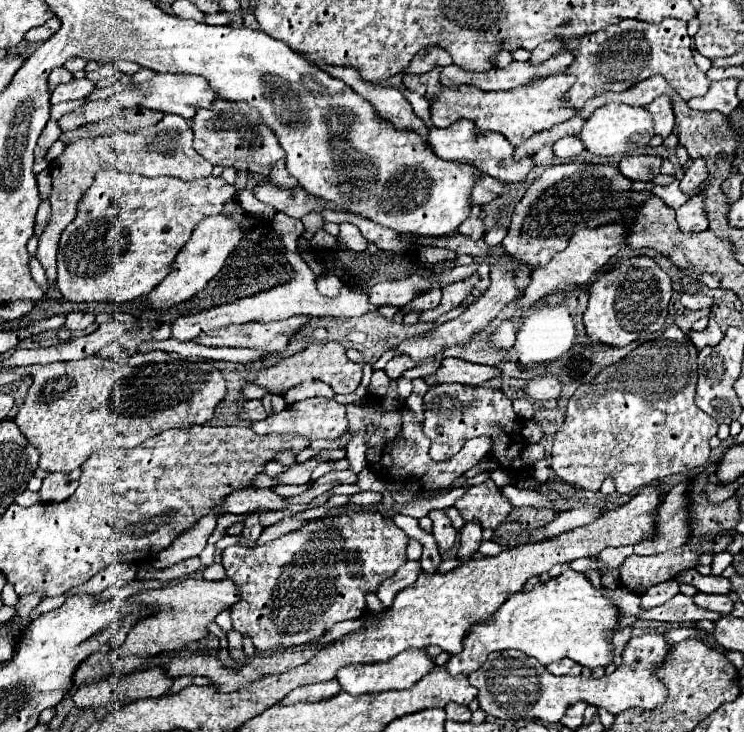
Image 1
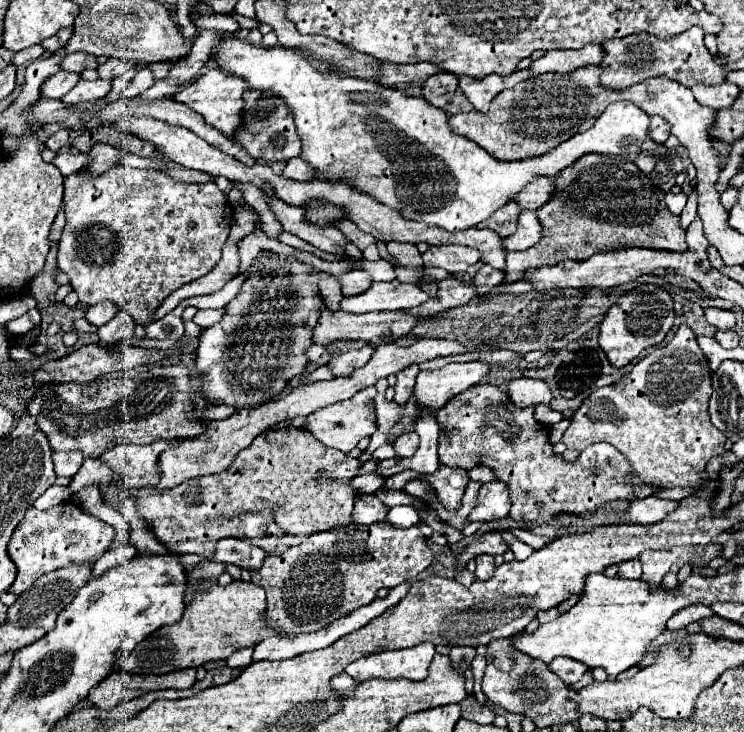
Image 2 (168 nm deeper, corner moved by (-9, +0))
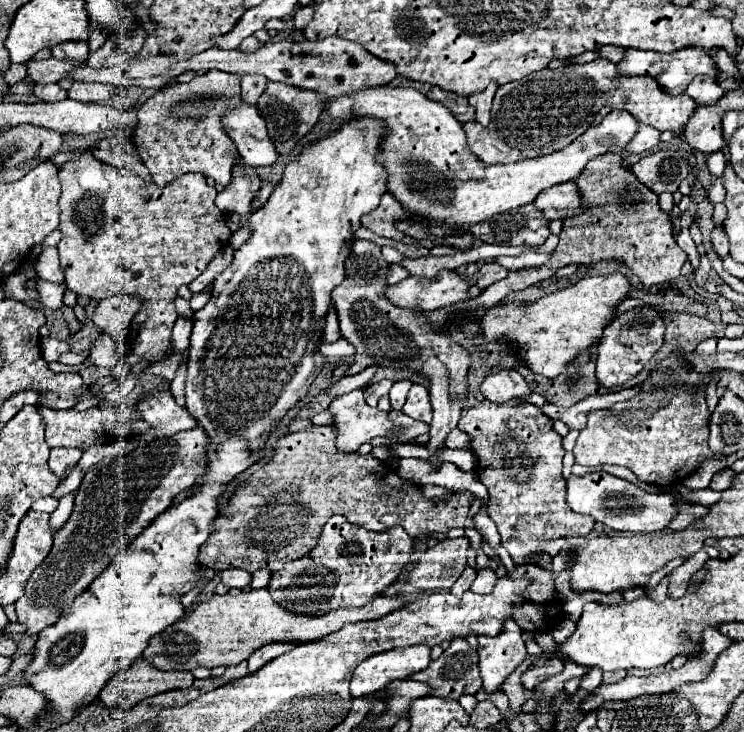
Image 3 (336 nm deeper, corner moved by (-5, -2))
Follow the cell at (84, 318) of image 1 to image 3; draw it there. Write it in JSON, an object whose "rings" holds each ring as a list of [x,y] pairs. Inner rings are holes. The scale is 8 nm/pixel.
{"rings":[[[115,295],[105,301],[99,301],[91,319],[101,331],[109,333],[115,341],[121,341],[129,333],[129,325],[137,309],[139,299],[129,295]]]}

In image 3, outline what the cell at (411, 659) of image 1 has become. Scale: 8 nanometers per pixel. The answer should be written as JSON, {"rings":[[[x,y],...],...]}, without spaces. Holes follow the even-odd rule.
{"rings":[[[413,645],[405,649],[391,649],[367,657],[351,677],[351,695],[365,697],[393,679],[409,679],[417,671],[423,671],[431,663],[429,645]]]}

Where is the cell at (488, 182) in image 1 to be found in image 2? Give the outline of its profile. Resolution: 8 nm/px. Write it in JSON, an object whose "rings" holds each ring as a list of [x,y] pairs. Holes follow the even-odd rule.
{"rings":[[[535,177],[521,193],[515,195],[513,201],[519,203],[521,209],[537,211],[545,201],[549,201],[553,193],[553,179],[551,177]]]}

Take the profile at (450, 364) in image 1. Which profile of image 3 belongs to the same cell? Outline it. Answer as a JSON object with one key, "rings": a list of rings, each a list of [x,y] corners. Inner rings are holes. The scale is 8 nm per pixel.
{"rings":[[[415,383],[415,385],[411,387],[411,391],[409,391],[409,395],[407,395],[407,401],[405,401],[405,405],[403,405],[403,413],[407,413],[407,415],[413,417],[413,419],[431,423],[433,407],[431,407],[429,393],[427,393],[427,387],[425,387],[425,385]]]}

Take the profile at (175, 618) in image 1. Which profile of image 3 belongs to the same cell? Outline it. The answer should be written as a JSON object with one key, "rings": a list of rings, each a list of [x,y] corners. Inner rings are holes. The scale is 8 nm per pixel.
{"rings":[[[251,589],[241,591],[239,595],[213,595],[209,601],[199,603],[185,619],[169,625],[161,635],[155,635],[147,649],[143,651],[143,659],[161,671],[193,671],[196,667],[212,669],[217,666],[231,666],[241,663],[241,657],[249,657],[251,651],[261,647],[263,643],[273,641],[317,641],[327,637],[331,631],[341,629],[345,623],[371,621],[379,619],[399,607],[405,601],[401,599],[385,599],[377,597],[373,603],[365,607],[343,607],[341,611],[331,611],[321,617],[293,615],[273,603],[267,589]]]}

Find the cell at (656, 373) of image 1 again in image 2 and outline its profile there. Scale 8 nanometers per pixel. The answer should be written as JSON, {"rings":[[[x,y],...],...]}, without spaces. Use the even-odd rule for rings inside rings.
{"rings":[[[681,325],[669,345],[651,351],[633,367],[631,373],[623,375],[617,383],[591,393],[589,399],[583,401],[583,405],[577,409],[575,419],[563,435],[563,443],[567,447],[583,451],[587,445],[607,441],[619,449],[633,465],[637,471],[635,481],[643,481],[659,489],[703,485],[709,481],[705,473],[709,459],[725,453],[725,435],[711,425],[707,413],[711,393],[711,369],[707,365],[707,359],[697,345],[695,333],[687,325]]]}

